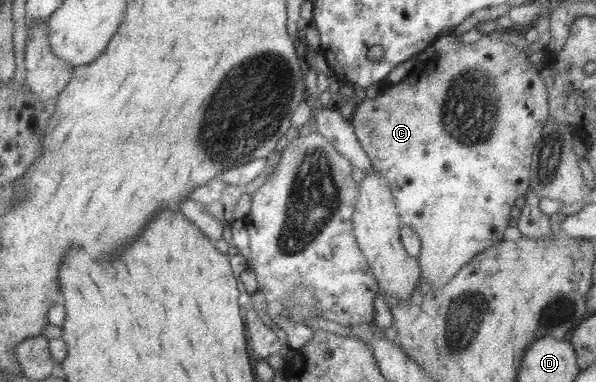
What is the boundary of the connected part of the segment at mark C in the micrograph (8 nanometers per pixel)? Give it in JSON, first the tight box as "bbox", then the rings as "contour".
{"bbox":[350,29,550,289],"contour":[[[501,29],[495,30],[492,33],[483,34],[479,40],[471,43],[462,43],[455,35],[440,35],[431,44],[435,48],[434,52],[437,52],[437,68],[433,74],[421,75],[415,82],[403,80],[375,98],[361,100],[361,104],[355,109],[355,114],[350,118],[360,145],[371,159],[372,168],[379,175],[384,176],[390,184],[402,224],[411,227],[420,238],[422,245],[417,258],[418,263],[423,278],[427,279],[434,289],[447,284],[447,281],[451,280],[459,269],[463,268],[476,254],[503,240],[503,232],[507,230],[511,222],[511,210],[513,206],[522,202],[530,186],[531,159],[540,141],[542,126],[550,117],[548,91],[540,71],[531,63],[527,53],[509,41],[505,41],[500,35]]]}

